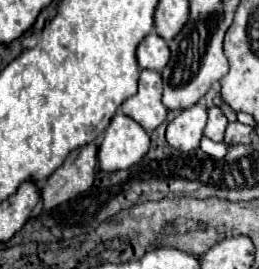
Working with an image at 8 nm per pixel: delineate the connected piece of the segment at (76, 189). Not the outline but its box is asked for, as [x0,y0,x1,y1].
[41,144,97,212]

